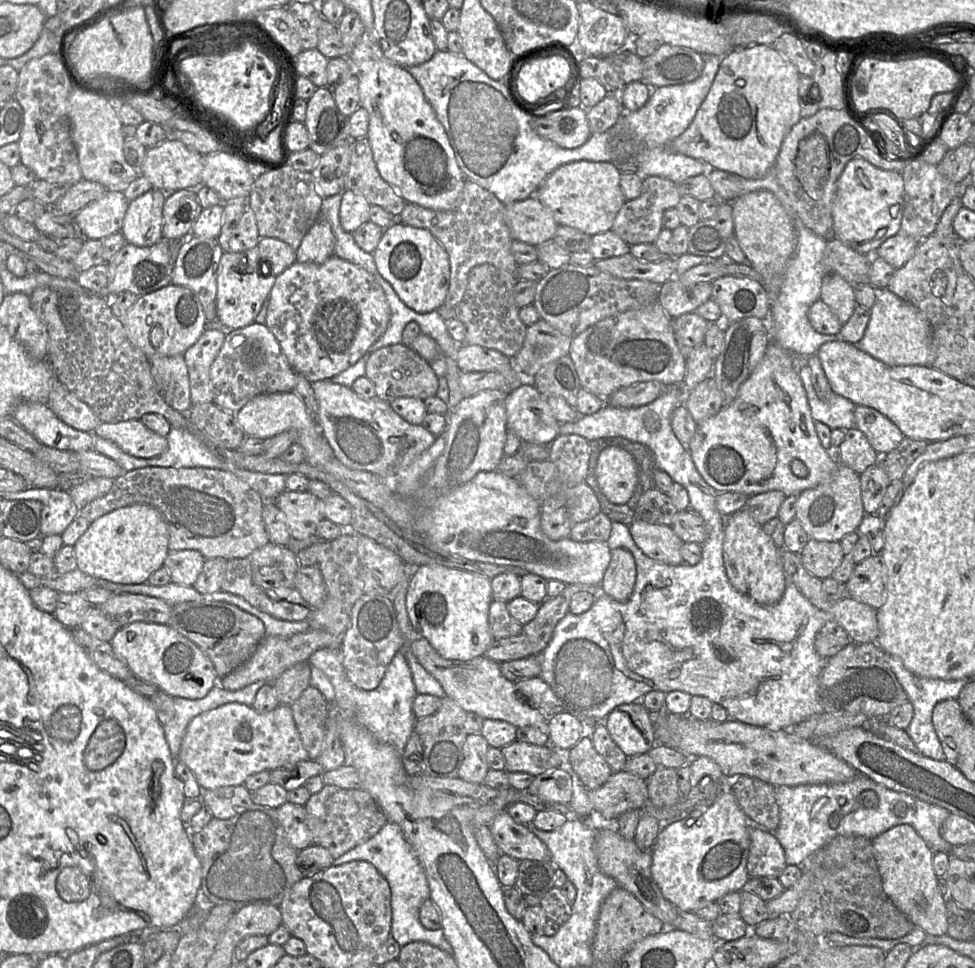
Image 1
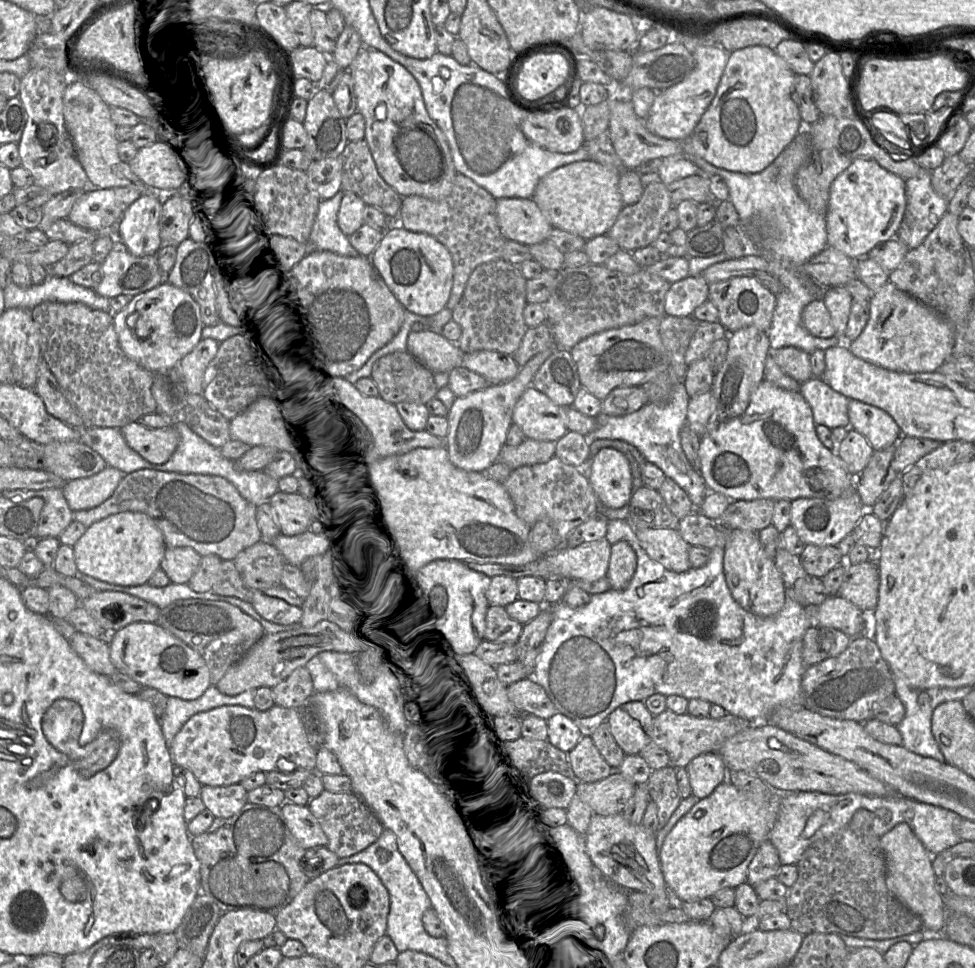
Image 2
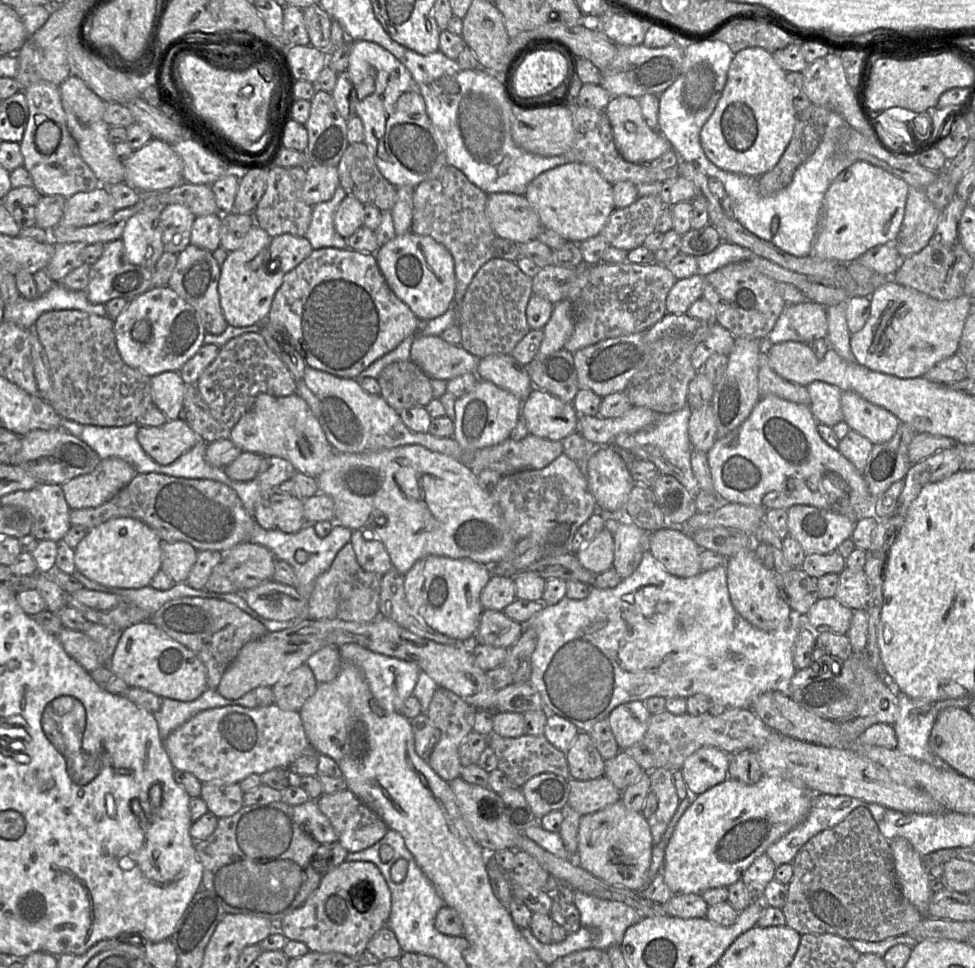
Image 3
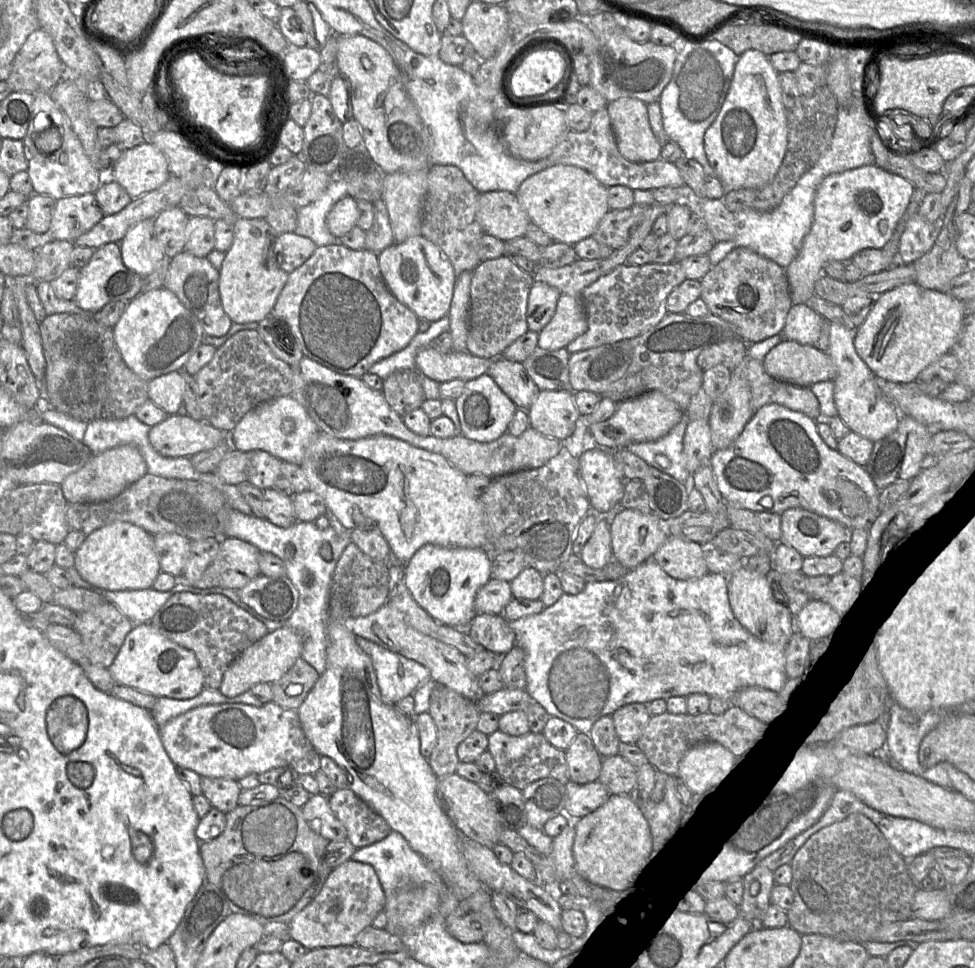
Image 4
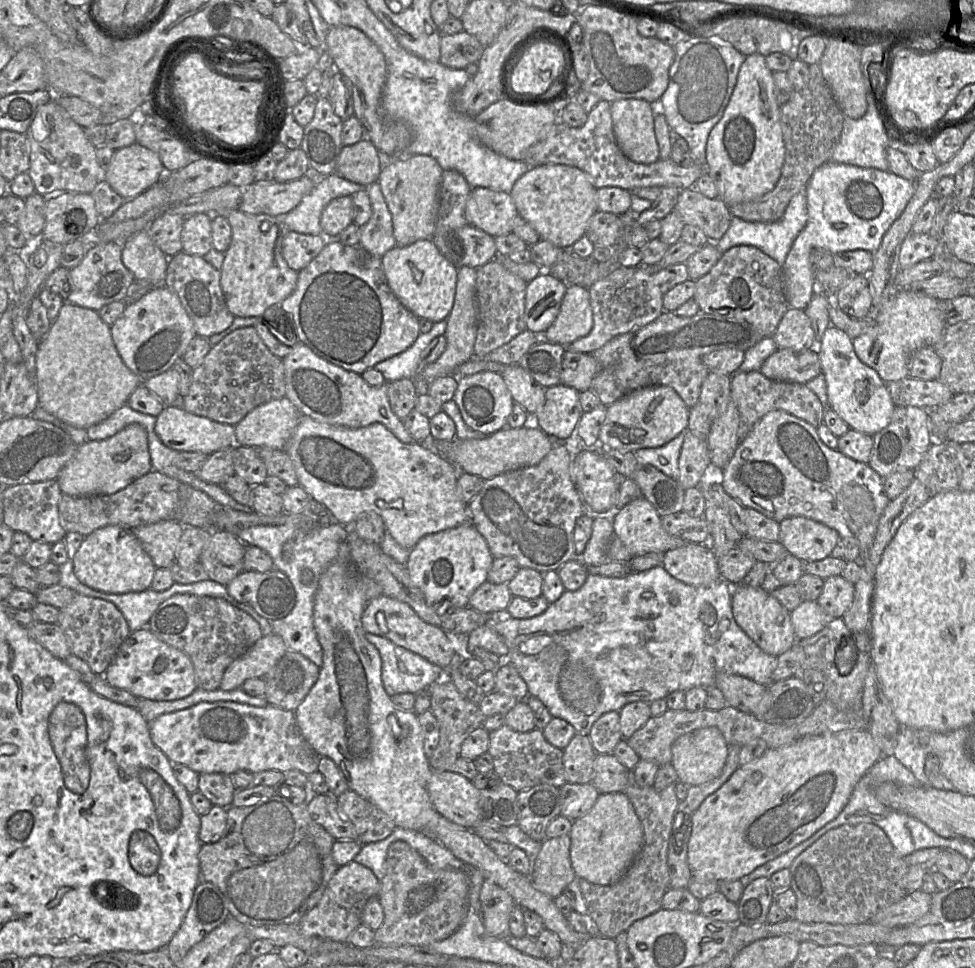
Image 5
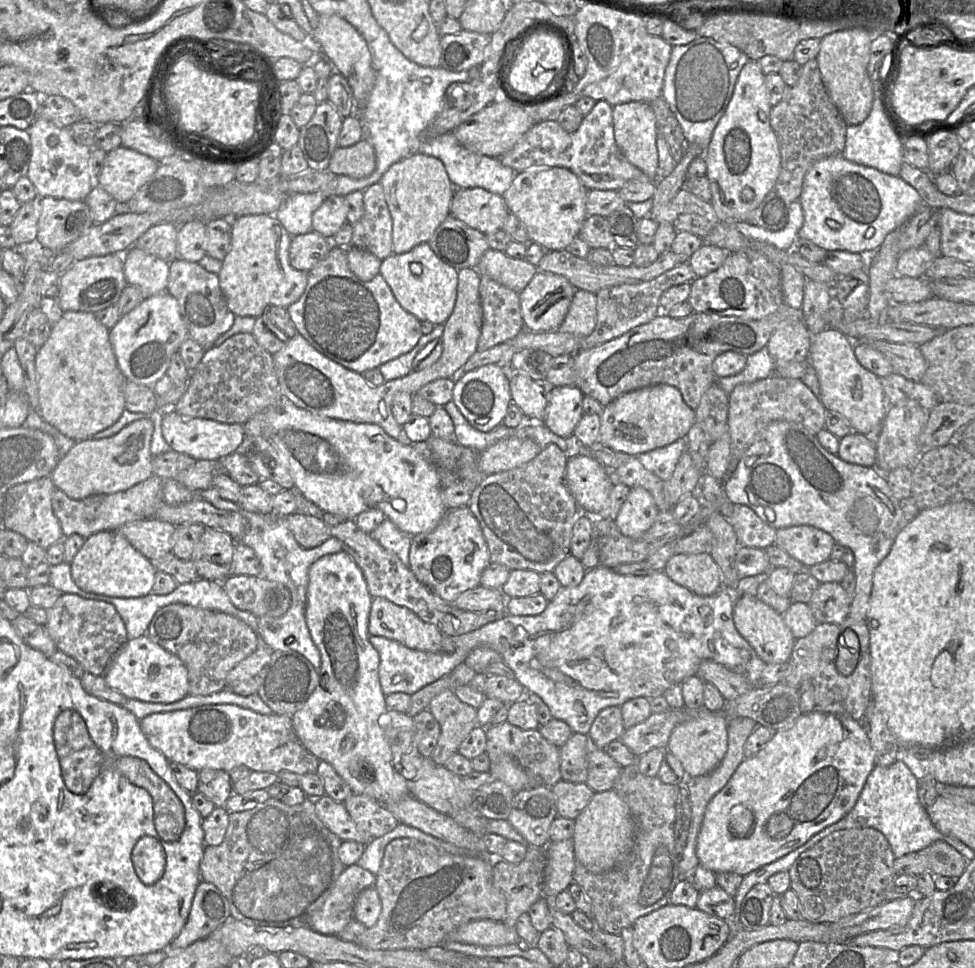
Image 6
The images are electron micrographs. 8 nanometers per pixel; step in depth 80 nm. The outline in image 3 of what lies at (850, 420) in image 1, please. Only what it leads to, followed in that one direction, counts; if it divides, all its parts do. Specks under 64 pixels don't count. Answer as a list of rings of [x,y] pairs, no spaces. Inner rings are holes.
[[[822,381],[806,386],[810,395],[810,410],[818,423],[830,426],[844,421],[841,408],[842,392],[838,387]]]

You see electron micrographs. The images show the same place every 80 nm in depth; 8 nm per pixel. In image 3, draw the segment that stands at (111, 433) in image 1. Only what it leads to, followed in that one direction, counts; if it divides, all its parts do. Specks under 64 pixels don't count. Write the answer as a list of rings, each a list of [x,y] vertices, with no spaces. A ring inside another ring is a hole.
[[[179,418],[161,426],[140,426],[137,440],[155,462],[168,465],[197,444],[201,437]]]

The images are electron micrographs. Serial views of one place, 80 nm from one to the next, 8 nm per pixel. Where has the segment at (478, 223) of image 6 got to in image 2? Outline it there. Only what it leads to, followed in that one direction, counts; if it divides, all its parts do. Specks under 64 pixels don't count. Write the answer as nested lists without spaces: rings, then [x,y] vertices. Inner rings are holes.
[[[499,198],[496,215],[502,235],[527,246],[546,241],[553,228],[533,198]]]

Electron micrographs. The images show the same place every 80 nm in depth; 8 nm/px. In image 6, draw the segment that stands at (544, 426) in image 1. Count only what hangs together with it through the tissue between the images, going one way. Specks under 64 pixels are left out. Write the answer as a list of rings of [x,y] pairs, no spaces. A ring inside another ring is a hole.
[[[576,385],[550,387],[549,402],[545,409],[542,423],[556,435],[566,439],[574,439],[574,430],[584,415],[582,407],[584,396],[583,392]]]

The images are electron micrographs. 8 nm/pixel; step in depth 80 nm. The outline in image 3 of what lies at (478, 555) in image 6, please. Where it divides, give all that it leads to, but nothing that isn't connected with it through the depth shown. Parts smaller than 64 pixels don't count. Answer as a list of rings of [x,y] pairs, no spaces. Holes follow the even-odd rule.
[[[426,556],[405,574],[406,600],[414,613],[433,630],[454,639],[475,637],[484,610],[480,594],[494,575],[491,566],[467,558]]]

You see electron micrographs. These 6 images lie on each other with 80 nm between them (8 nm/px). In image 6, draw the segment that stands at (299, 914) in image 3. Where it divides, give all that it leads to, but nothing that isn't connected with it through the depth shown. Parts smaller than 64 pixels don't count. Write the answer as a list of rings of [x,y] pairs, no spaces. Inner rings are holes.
[[[357,864],[346,867],[335,881],[323,906],[314,912],[308,926],[328,936],[337,936],[353,920],[354,905],[358,895],[366,888],[374,887],[376,876]]]

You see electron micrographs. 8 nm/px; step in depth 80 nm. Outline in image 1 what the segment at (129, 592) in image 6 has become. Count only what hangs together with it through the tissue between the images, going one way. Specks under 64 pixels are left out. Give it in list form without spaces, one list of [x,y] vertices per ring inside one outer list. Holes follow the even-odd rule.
[[[135,504],[93,521],[73,547],[77,569],[83,573],[118,584],[142,584],[164,565],[168,543],[168,529],[161,513],[150,505]]]

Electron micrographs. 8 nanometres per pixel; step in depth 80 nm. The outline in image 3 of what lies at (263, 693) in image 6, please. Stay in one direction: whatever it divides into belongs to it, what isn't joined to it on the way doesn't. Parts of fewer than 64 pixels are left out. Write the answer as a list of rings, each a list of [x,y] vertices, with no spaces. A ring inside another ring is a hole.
[[[302,664],[272,686],[274,703],[283,710],[300,711],[317,686],[312,670]]]

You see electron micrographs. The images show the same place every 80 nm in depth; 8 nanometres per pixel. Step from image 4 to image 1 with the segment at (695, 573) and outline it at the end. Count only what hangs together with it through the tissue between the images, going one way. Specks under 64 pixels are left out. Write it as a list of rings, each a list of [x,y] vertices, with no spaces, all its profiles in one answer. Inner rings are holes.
[[[635,519],[629,527],[633,540],[648,557],[667,565],[684,563],[681,556],[681,546],[684,542],[671,526]]]

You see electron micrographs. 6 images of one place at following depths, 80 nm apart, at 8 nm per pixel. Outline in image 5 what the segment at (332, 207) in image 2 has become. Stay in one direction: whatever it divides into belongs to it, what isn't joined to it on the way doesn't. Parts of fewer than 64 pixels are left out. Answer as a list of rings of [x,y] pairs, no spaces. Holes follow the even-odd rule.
[[[337,173],[318,177],[314,188],[293,210],[281,217],[286,230],[309,235],[323,235],[320,219],[324,208],[340,196],[352,196],[365,189]]]

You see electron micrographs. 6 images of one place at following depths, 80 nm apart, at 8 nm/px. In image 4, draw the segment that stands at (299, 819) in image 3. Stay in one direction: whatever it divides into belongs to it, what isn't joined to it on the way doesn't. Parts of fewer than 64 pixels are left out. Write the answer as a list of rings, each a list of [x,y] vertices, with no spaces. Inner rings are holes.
[[[310,795],[301,810],[309,826],[325,839],[329,841],[347,839],[347,831],[330,809],[326,796]]]

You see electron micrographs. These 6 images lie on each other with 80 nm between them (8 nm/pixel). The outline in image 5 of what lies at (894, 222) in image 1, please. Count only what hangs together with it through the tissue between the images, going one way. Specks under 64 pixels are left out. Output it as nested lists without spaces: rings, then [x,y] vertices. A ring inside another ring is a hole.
[[[834,162],[816,168],[806,185],[807,224],[793,242],[782,266],[789,307],[804,310],[818,290],[810,261],[813,249],[824,249],[832,254],[858,249],[876,252],[915,190],[915,182],[890,171]]]

